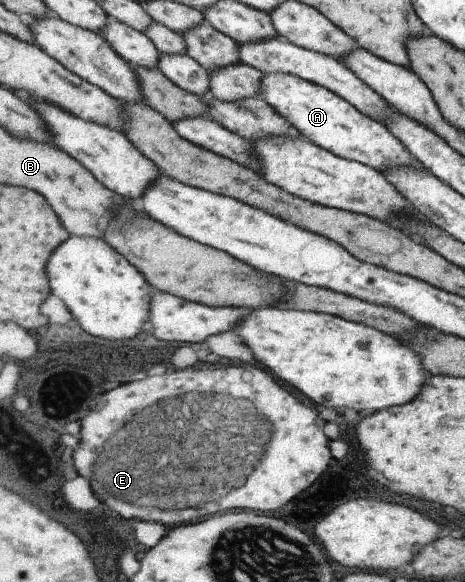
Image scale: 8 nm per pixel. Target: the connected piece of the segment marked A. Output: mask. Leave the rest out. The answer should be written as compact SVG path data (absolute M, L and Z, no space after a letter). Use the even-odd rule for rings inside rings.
M267 73L261 80L260 97L310 142L333 154L371 166L379 172L399 166L419 168L421 162L385 126L360 112L330 89L290 73Z

